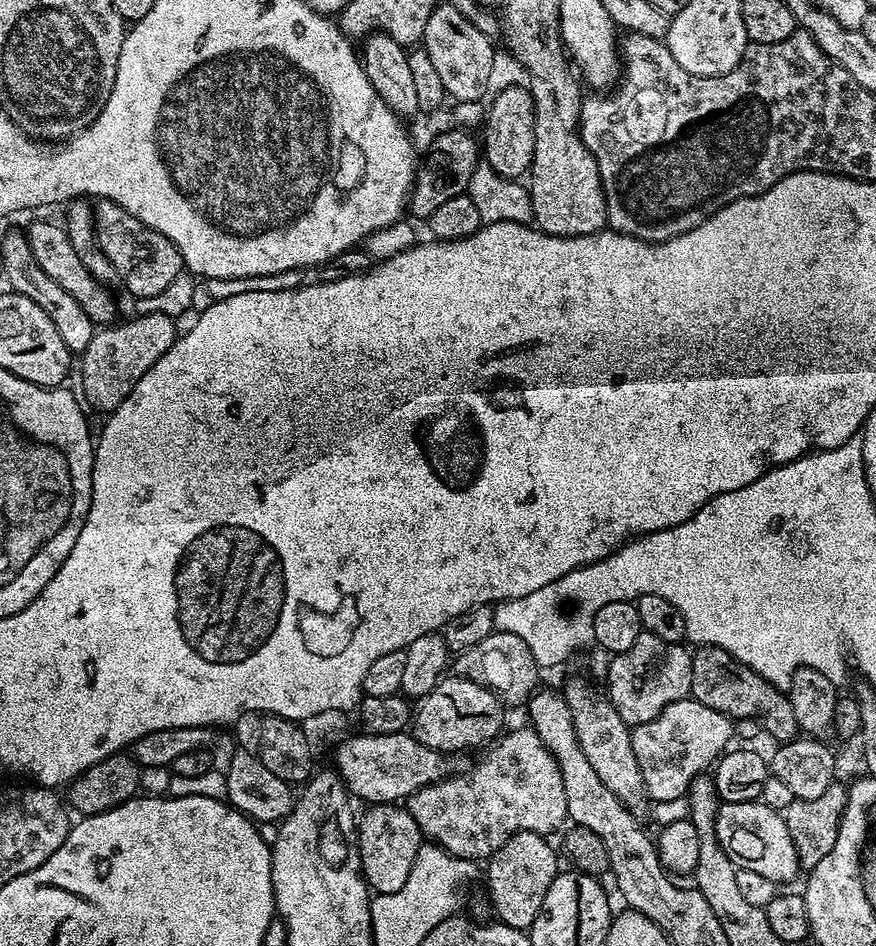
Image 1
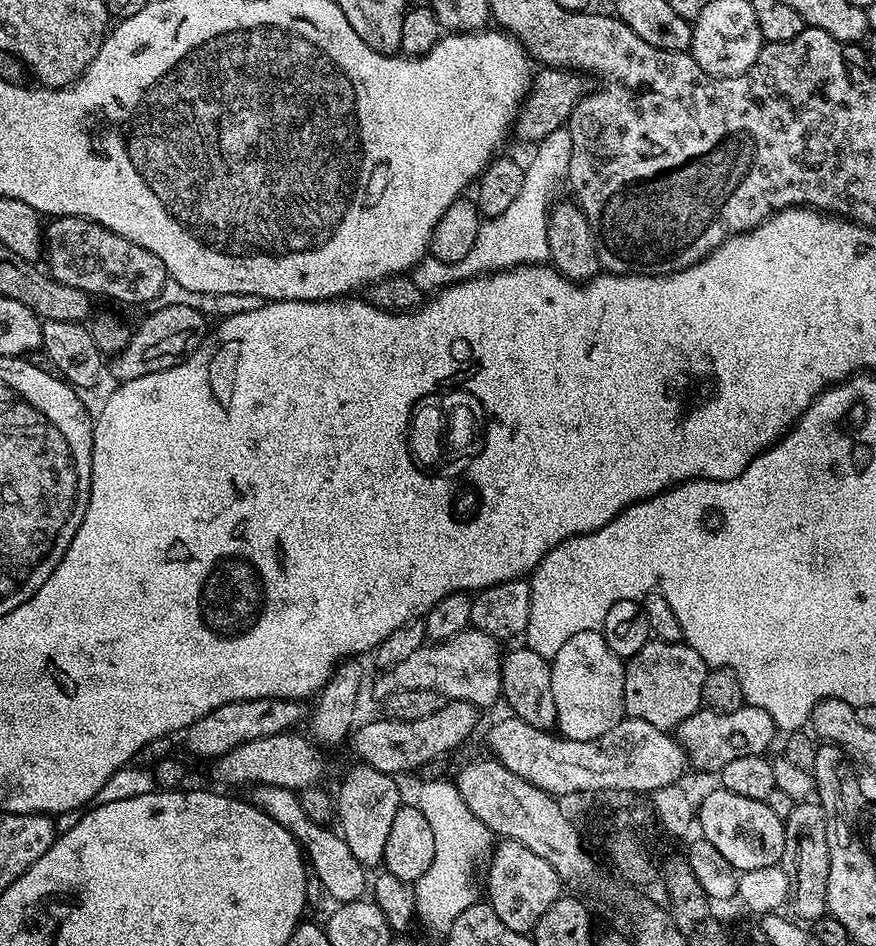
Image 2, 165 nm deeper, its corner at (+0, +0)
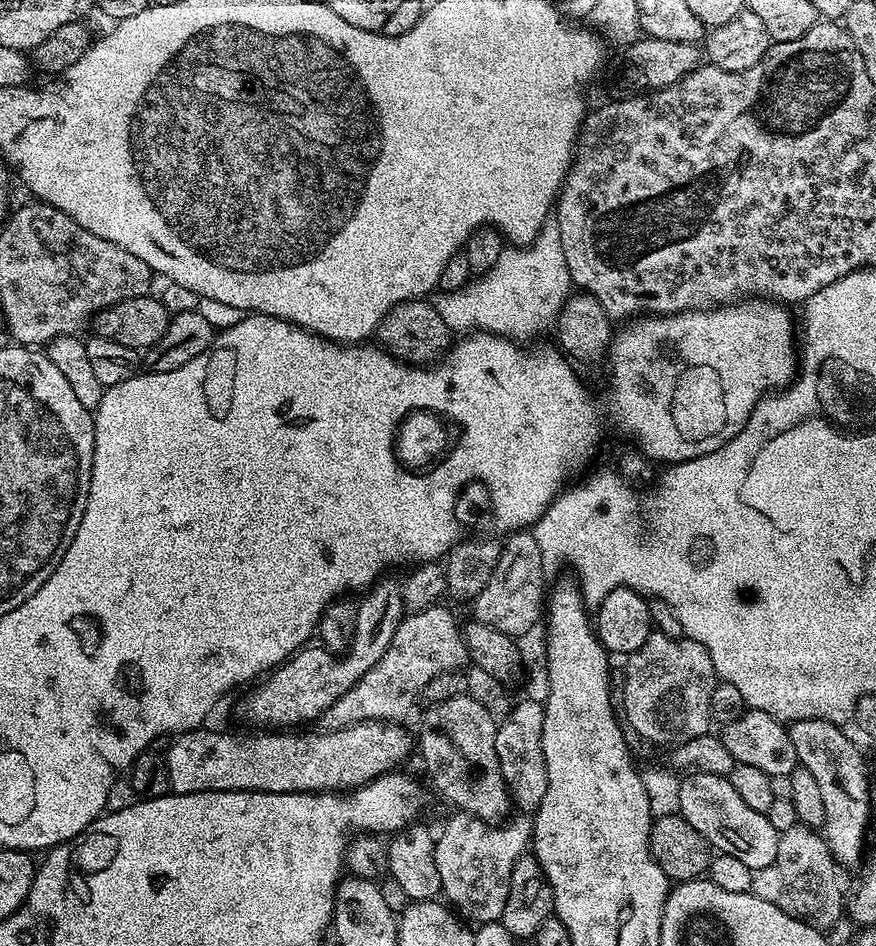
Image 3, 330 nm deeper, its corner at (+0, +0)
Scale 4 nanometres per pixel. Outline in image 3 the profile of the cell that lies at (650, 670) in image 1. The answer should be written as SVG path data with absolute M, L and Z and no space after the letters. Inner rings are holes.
M656 630L627 660L622 716L629 729L656 744L675 745L709 735L708 727L714 724L712 692L718 677L706 646L687 638L664 636Z

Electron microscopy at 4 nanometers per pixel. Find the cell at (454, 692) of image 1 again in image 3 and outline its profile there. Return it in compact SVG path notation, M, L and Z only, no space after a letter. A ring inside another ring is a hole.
M367 720L366 722L362 722L361 724L355 724L354 726L350 726L349 728L333 728L331 730L320 730L320 733L316 732L308 732L312 730L292 730L292 731L284 731L284 730L264 730L261 731L259 734L252 734L256 736L239 736L236 732L211 732L208 729L208 726L201 726L199 728L193 728L191 732L181 732L179 735L175 737L171 741L173 742L172 745L169 746L168 752L166 751L166 755L164 756L164 761L166 762L166 770L168 771L168 787L171 789L173 793L177 796L181 796L182 794L190 794L191 792L338 792L338 793L345 793L353 788L361 788L363 784L369 784L372 780L377 780L380 776L386 776L389 772L399 769L401 767L400 763L403 762L404 759L407 758L408 755L413 755L414 752L414 736L407 732L406 729L400 728L404 727L401 726L399 723L396 722L389 722L387 720Z

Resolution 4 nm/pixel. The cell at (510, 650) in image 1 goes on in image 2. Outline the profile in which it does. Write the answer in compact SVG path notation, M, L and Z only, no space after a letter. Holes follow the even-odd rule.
M474 627L454 634L448 640L429 643L414 650L410 658L402 658L398 666L387 669L377 682L376 688L381 694L398 690L434 690L442 694L445 701L461 700L470 702L477 710L485 710L495 700L501 699L502 693L502 644L490 634Z

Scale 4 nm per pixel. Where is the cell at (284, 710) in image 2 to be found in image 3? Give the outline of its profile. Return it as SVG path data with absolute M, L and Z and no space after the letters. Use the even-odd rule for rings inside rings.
M381 578L376 581L371 590L363 593L364 601L356 604L356 621L354 622L354 638L352 646L347 652L337 654L329 652L323 646L305 646L292 657L291 660L285 660L279 668L270 672L264 679L261 679L253 692L248 692L240 700L236 712L248 724L253 724L256 730L292 730L297 726L308 726L311 720L319 721L370 670L378 663L378 658L390 650L390 642L394 642L394 634L398 626L404 620L406 615L404 610L404 594L399 583L396 584L389 578Z

